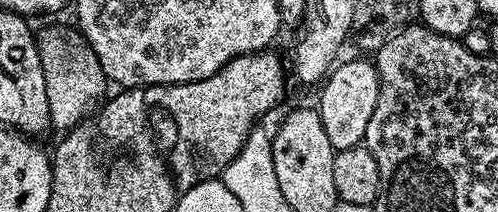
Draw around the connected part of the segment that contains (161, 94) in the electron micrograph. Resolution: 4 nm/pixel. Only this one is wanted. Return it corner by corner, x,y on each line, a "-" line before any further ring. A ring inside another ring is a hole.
271,50
252,52
249,56
239,56
231,60
217,74
204,80
189,84
169,84
166,86
151,86
144,91
143,102
148,109
160,108
172,120
174,131
170,133
170,143
179,146
179,152
187,148
187,152
195,152
193,156
175,156
175,168
183,168
189,174
195,173
201,181
220,177
229,162
239,155
248,132
252,131
255,119
262,112
267,112
279,100
279,82
283,78
283,66

